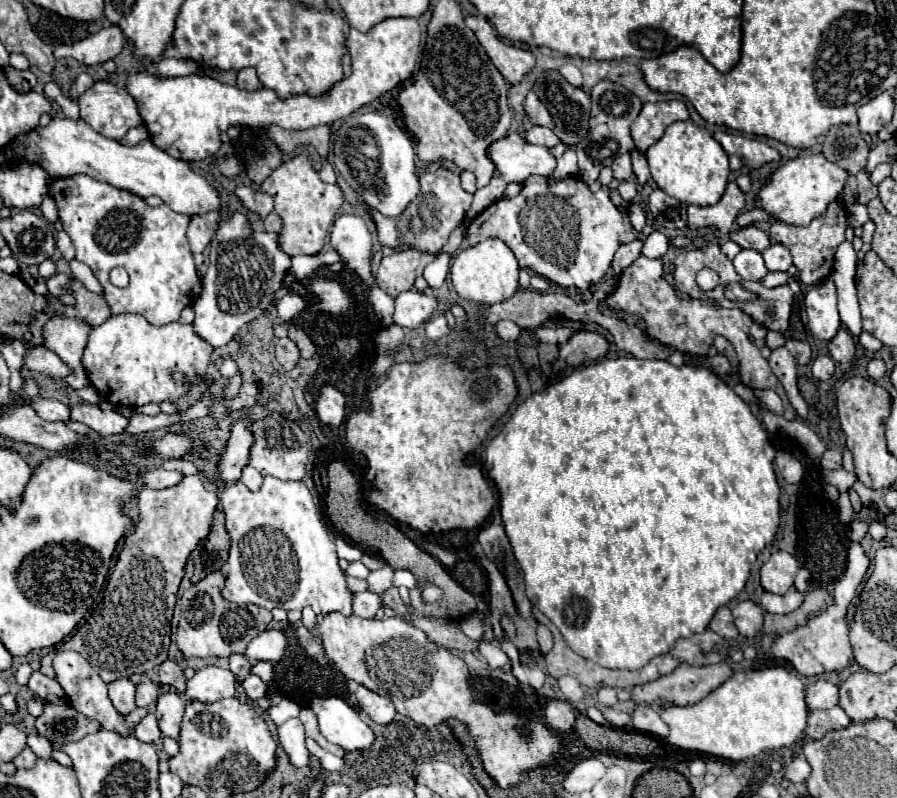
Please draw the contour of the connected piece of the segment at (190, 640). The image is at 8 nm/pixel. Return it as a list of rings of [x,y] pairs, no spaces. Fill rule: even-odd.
[[[217,571],[181,595],[177,647],[185,657],[229,657],[231,653],[243,653],[247,643],[273,621],[273,615],[267,609],[259,609],[257,605],[231,605],[231,601],[223,599],[223,583],[225,577]]]

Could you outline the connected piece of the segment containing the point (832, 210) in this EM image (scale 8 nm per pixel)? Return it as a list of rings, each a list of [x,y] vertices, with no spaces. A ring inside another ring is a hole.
[[[833,201],[833,203],[829,203],[827,211],[821,217],[811,221],[811,225],[791,227],[791,225],[783,225],[783,223],[773,223],[771,229],[769,229],[769,235],[771,235],[773,241],[783,243],[785,247],[789,247],[795,267],[801,271],[799,279],[805,285],[815,285],[819,281],[825,281],[831,275],[837,247],[845,241],[845,227],[847,227],[845,209],[839,201]]]

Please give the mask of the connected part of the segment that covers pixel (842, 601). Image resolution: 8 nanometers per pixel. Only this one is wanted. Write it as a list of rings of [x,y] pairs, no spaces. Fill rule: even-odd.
[[[853,543],[849,547],[847,559],[849,559],[847,561],[847,575],[835,585],[833,603],[821,615],[811,617],[807,621],[807,625],[795,629],[791,633],[775,637],[775,641],[771,645],[771,653],[777,659],[789,661],[797,669],[797,673],[803,677],[813,677],[813,675],[829,673],[829,671],[841,673],[841,671],[849,669],[849,665],[853,663],[853,651],[851,651],[851,643],[849,643],[849,623],[845,623],[847,621],[847,607],[849,607],[851,599],[855,597],[855,591],[867,573],[869,557],[865,555],[861,543]],[[843,615],[845,615],[845,621],[843,621]]]

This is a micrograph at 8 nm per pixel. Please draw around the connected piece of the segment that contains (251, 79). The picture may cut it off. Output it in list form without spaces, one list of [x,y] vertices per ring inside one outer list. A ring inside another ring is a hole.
[[[241,69],[237,73],[237,87],[239,89],[247,89],[247,91],[255,91],[255,89],[261,89],[261,83],[255,75],[255,69]]]

